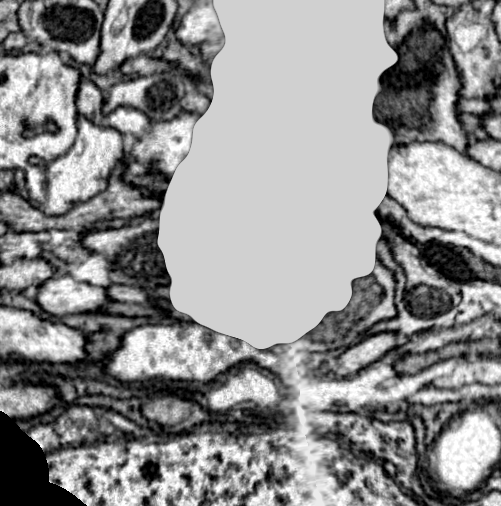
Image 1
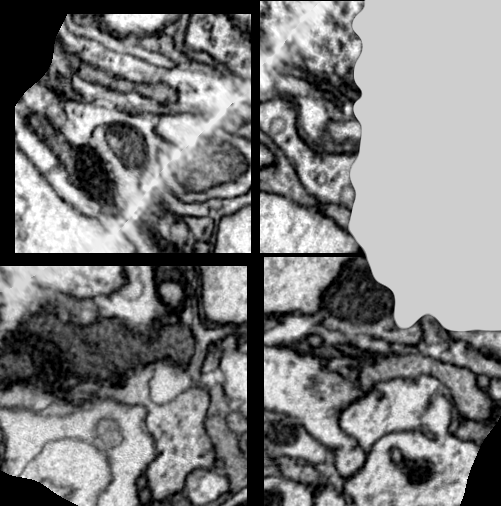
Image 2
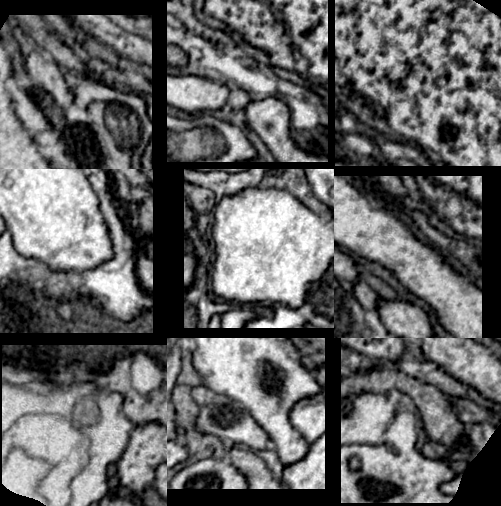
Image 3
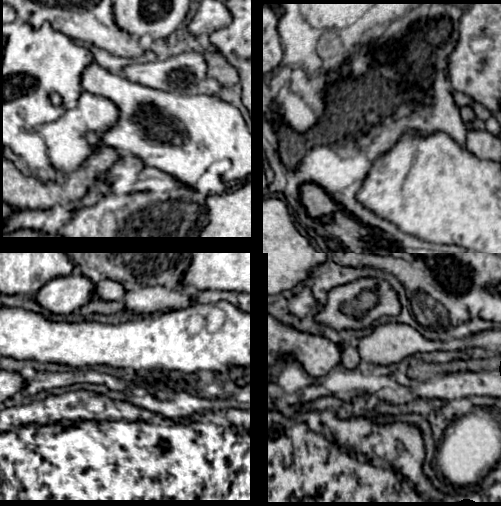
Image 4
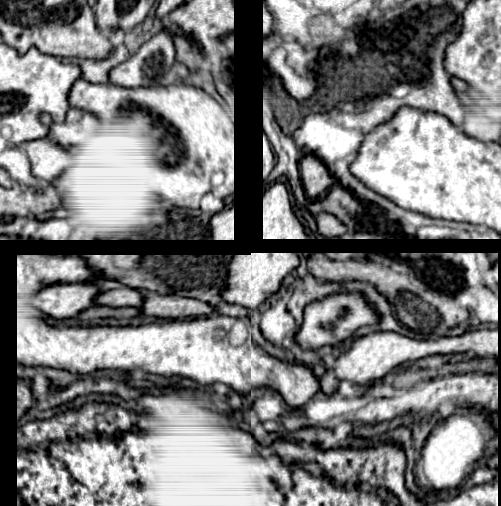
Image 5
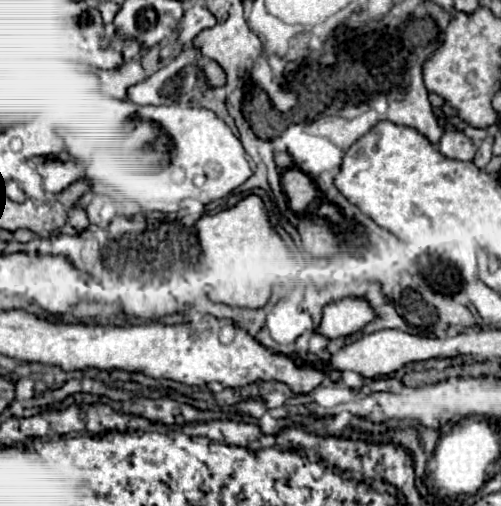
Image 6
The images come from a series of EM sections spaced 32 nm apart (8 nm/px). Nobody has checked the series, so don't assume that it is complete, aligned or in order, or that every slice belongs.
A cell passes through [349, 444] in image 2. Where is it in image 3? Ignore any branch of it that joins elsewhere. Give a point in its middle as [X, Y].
[231, 360]

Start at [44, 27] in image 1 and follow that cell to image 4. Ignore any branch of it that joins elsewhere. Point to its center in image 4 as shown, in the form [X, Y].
[77, 5]

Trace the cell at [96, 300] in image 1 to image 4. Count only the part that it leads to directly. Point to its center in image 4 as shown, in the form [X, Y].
[60, 296]

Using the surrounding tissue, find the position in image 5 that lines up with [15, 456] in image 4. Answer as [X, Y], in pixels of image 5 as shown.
[45, 475]

